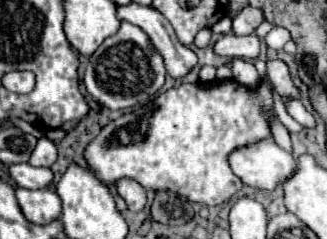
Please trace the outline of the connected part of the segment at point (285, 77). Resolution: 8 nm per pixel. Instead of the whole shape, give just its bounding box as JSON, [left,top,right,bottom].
[268,59,300,99]

